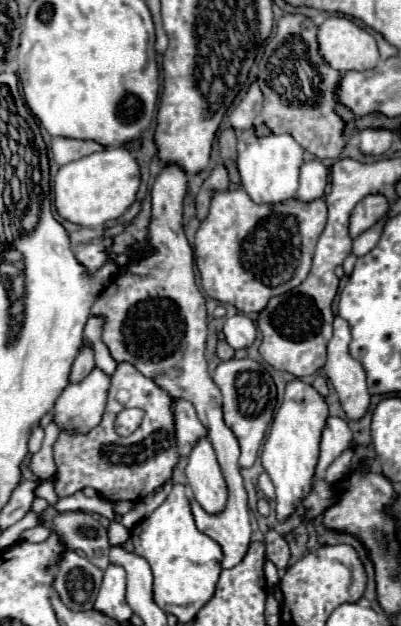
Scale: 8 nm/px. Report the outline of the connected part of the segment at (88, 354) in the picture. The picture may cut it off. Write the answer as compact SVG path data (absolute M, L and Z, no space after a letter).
M84 346L72 364L70 382L78 382L78 380L86 378L94 366L96 366L94 364L94 350L92 350L92 346Z

